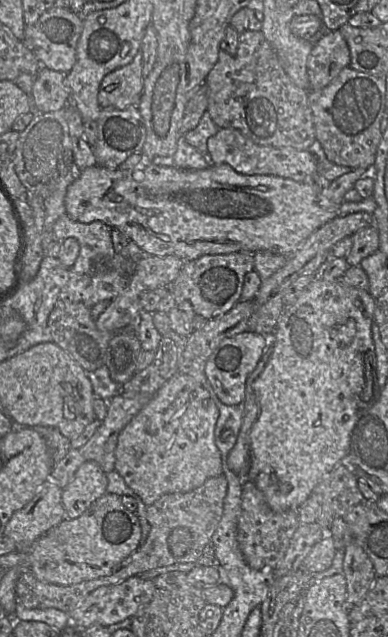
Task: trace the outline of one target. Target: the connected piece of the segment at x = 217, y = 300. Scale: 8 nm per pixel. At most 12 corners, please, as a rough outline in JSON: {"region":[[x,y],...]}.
{"region":[[254,253],[204,255],[169,286],[211,319],[241,300]]}

